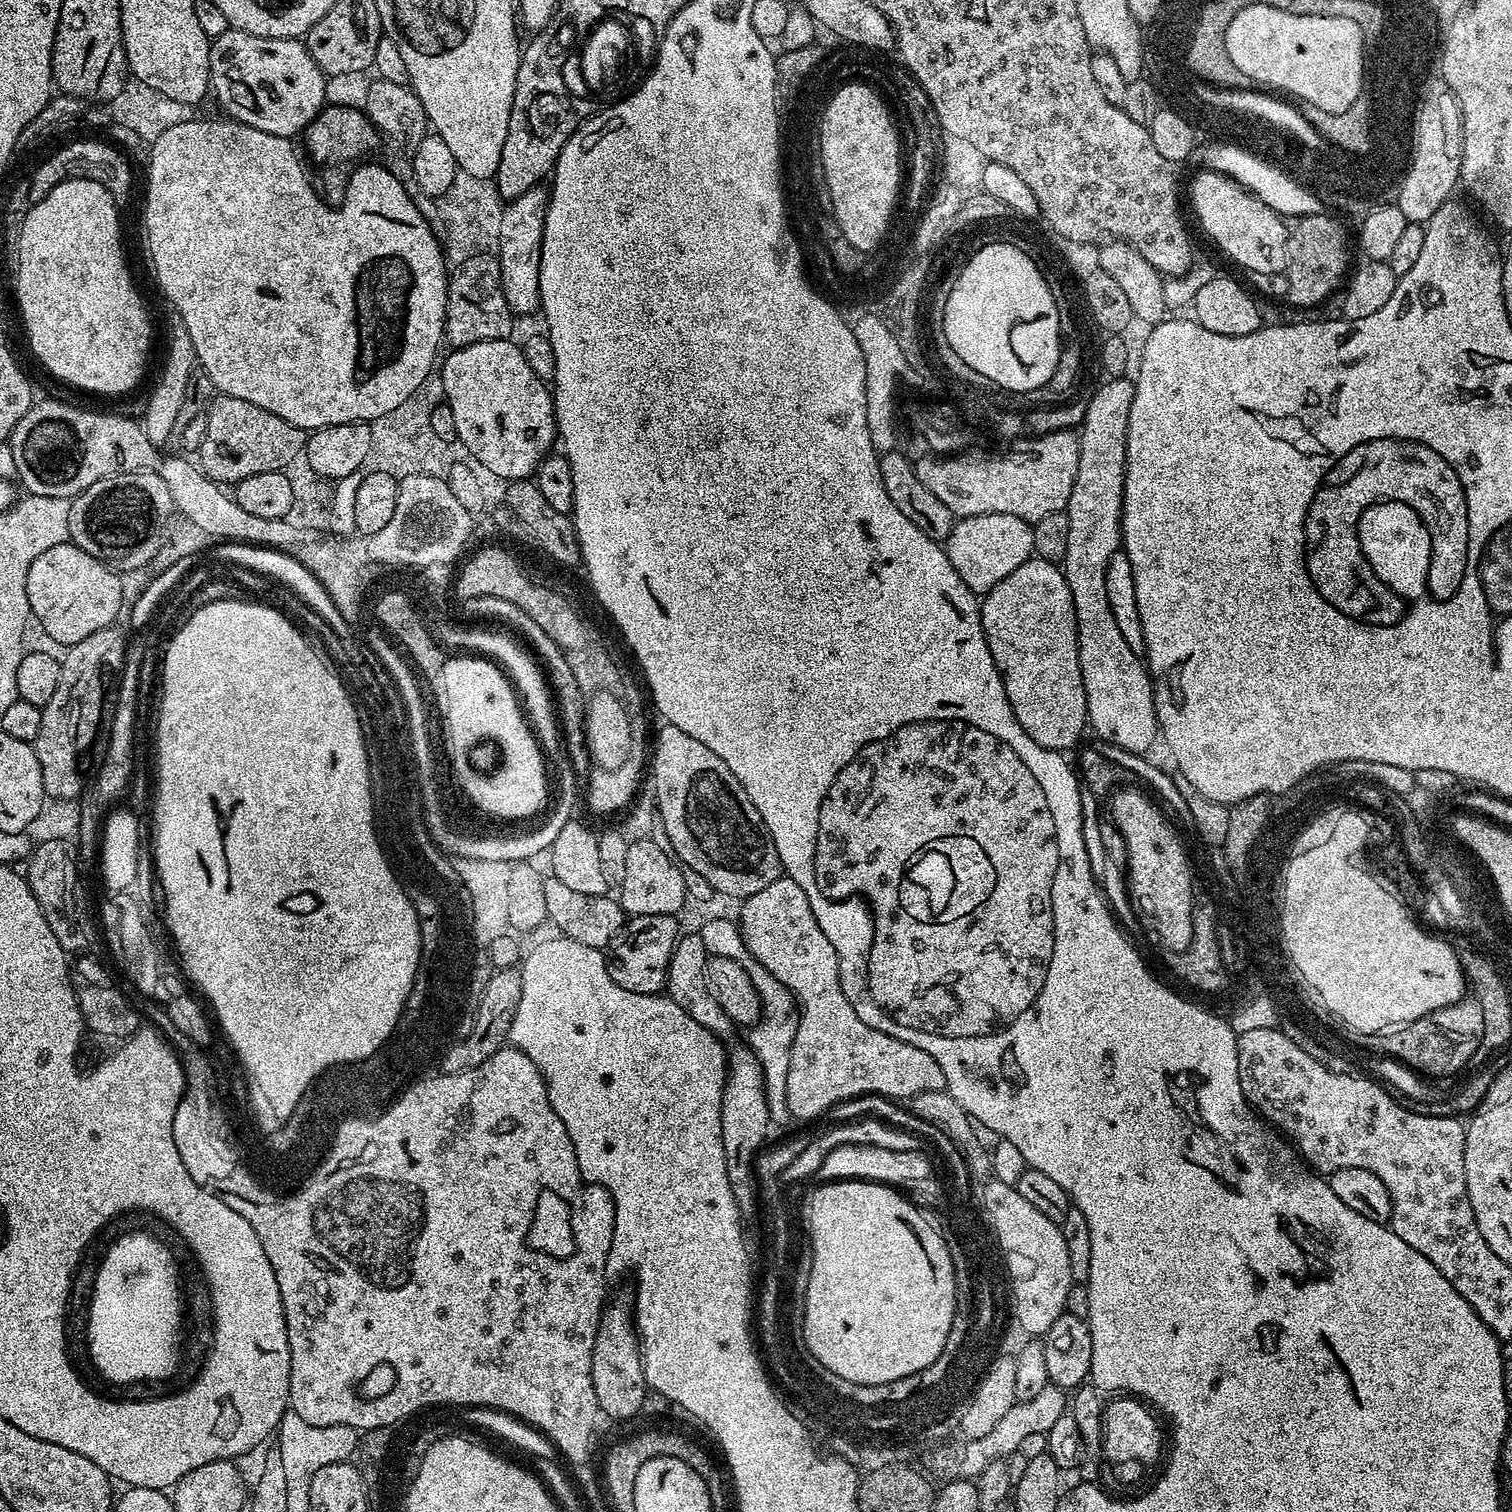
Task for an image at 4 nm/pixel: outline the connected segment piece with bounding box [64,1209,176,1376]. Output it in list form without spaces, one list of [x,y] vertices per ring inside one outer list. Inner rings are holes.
[[[132,1209],[130,1212],[121,1212],[116,1218],[108,1220],[96,1236],[93,1237],[93,1247],[89,1246],[84,1249],[82,1258],[85,1266],[87,1261],[90,1262],[86,1266],[86,1276],[83,1274],[83,1269],[80,1268],[73,1272],[71,1290],[68,1297],[68,1307],[64,1320],[64,1341],[67,1346],[68,1359],[72,1361],[72,1368],[83,1376],[89,1375],[89,1373],[93,1371],[92,1361],[88,1354],[87,1339],[89,1306],[91,1304],[93,1286],[96,1284],[97,1262],[100,1258],[99,1253],[97,1252],[96,1254],[94,1249],[96,1247],[101,1247],[100,1249],[107,1248],[116,1241],[120,1235],[128,1235],[134,1231],[146,1231],[146,1233],[154,1237],[156,1241],[162,1241],[167,1244],[173,1243],[176,1238],[175,1232],[170,1224],[162,1218],[158,1218],[158,1216],[152,1212],[142,1212],[139,1209]]]

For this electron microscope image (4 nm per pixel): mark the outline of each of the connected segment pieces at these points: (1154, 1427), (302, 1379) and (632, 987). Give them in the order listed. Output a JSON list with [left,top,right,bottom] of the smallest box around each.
[[1100,1394,1166,1484],[248,1050,616,1464],[607,914,682,994]]

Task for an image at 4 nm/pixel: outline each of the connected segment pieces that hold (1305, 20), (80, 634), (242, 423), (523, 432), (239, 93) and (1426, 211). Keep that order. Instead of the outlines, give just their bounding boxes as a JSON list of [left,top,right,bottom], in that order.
[[1225,7,1364,118],[26,542,124,646],[198,395,306,486],[439,339,558,482],[210,30,326,138],[1395,116,1464,225]]

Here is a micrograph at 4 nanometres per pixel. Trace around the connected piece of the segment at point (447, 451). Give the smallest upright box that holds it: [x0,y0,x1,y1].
[366,394,452,478]

